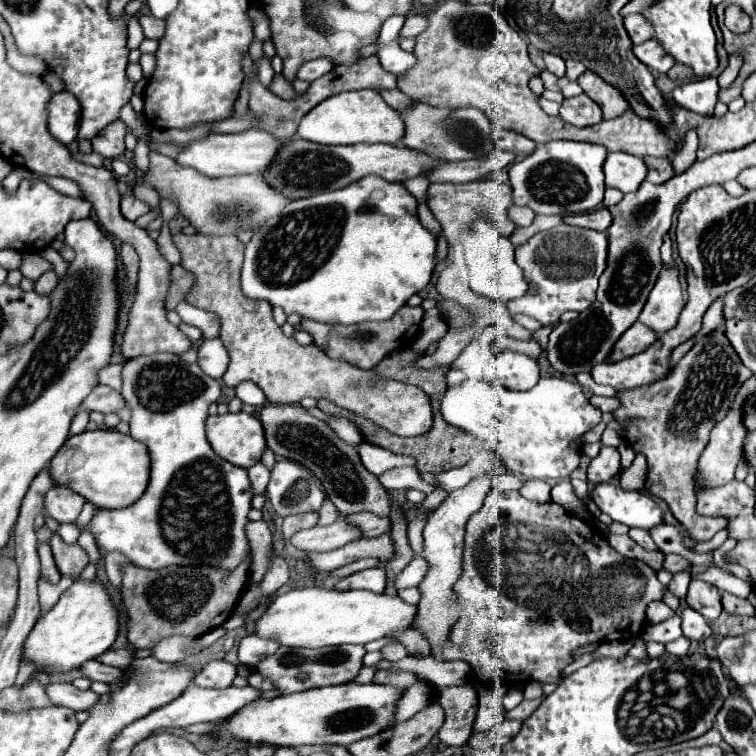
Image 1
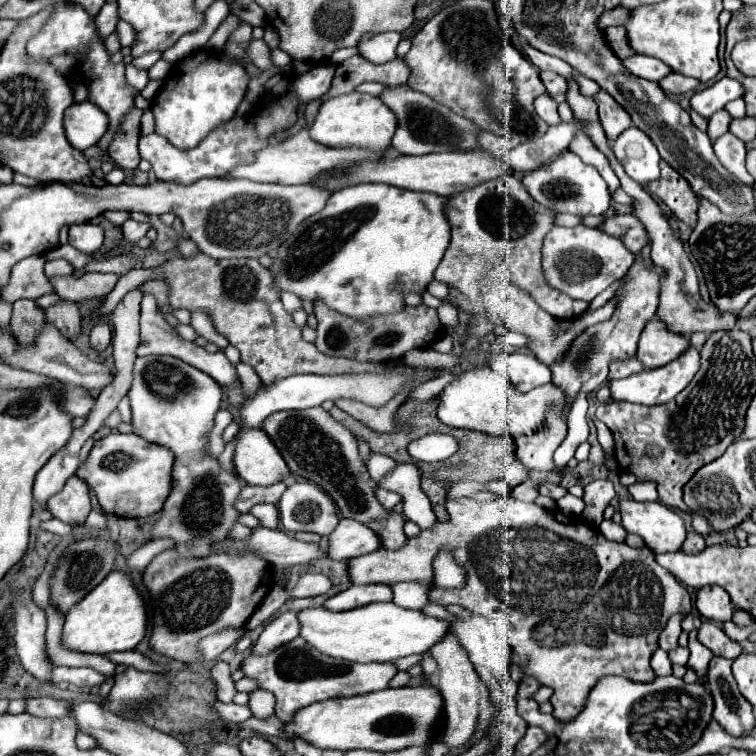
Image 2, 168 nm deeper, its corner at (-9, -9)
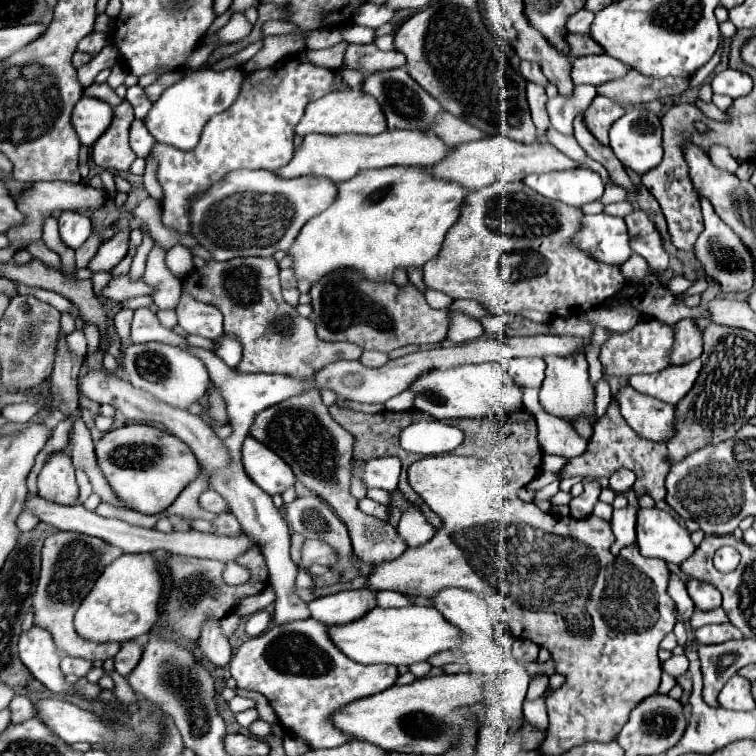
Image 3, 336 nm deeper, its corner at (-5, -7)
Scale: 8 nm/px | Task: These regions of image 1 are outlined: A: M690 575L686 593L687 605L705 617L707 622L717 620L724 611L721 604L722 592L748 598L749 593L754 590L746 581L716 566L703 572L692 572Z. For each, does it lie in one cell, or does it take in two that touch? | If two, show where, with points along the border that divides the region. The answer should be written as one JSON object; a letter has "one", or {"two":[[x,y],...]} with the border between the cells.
{"A":{"two":[[690,580],[692,578],[706,580],[721,592]]}}

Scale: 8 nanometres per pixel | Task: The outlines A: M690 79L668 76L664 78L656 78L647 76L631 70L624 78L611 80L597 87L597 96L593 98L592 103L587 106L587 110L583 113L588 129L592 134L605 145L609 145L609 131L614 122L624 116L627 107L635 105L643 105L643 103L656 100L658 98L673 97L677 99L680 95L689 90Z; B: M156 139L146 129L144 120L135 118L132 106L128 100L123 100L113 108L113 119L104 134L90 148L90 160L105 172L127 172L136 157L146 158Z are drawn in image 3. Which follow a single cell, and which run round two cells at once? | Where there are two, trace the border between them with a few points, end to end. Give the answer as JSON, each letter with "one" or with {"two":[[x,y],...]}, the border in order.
{"A":{"two":[[597,94],[600,93],[614,99],[626,107]]},"B":{"two":[[135,118],[128,130],[128,143],[137,156]]}}

